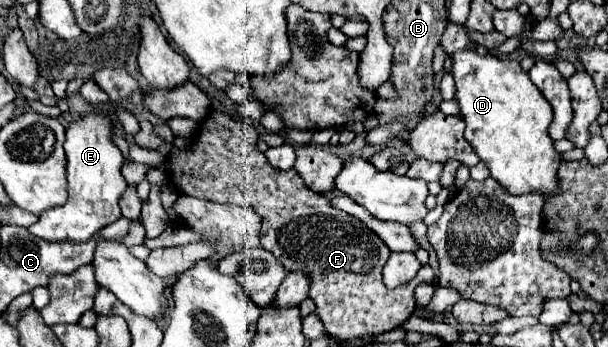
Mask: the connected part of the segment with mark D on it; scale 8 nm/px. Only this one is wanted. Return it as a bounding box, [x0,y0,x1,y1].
[453,49,563,199]

